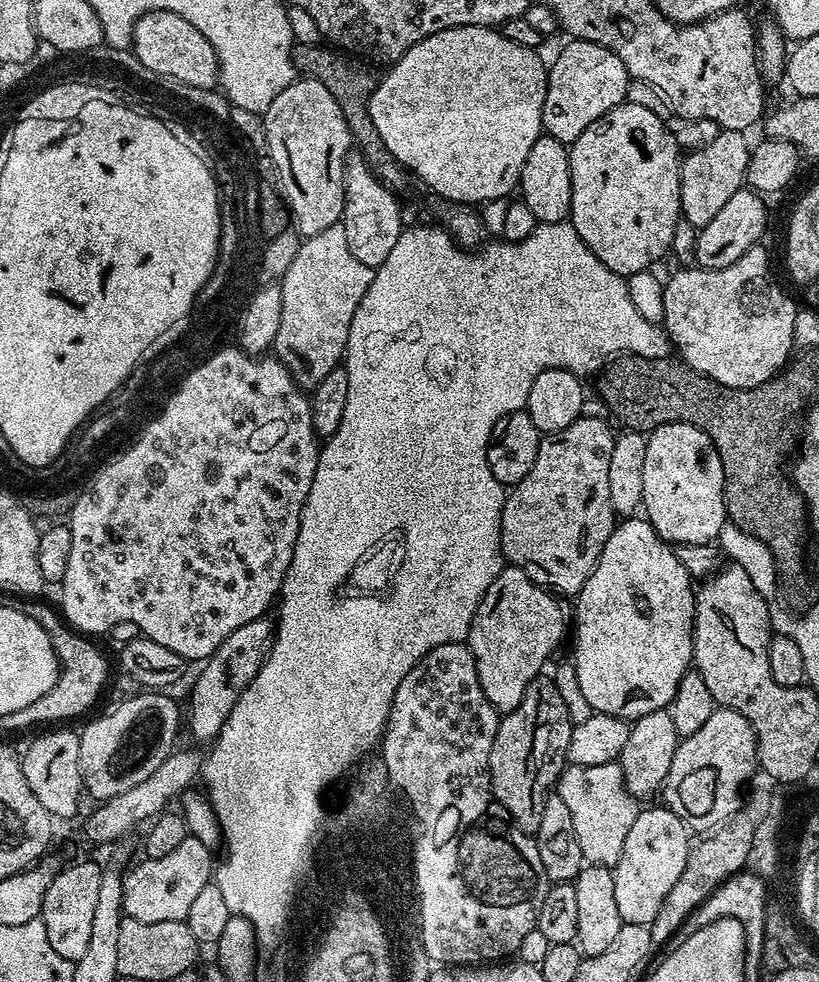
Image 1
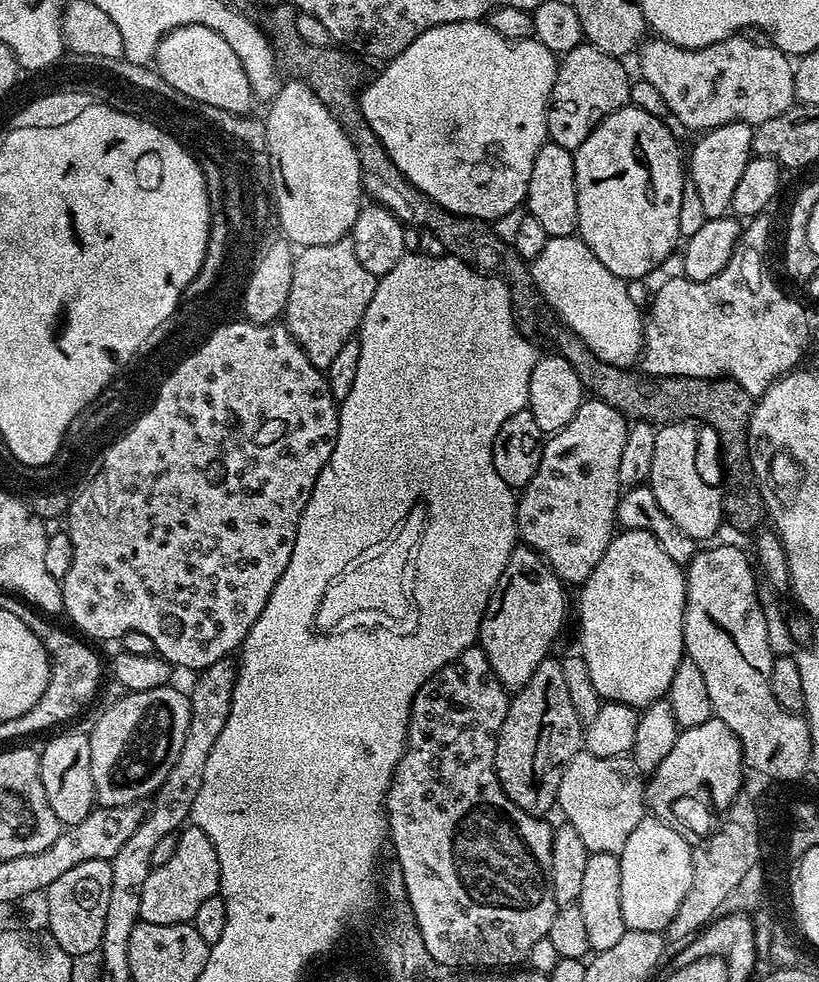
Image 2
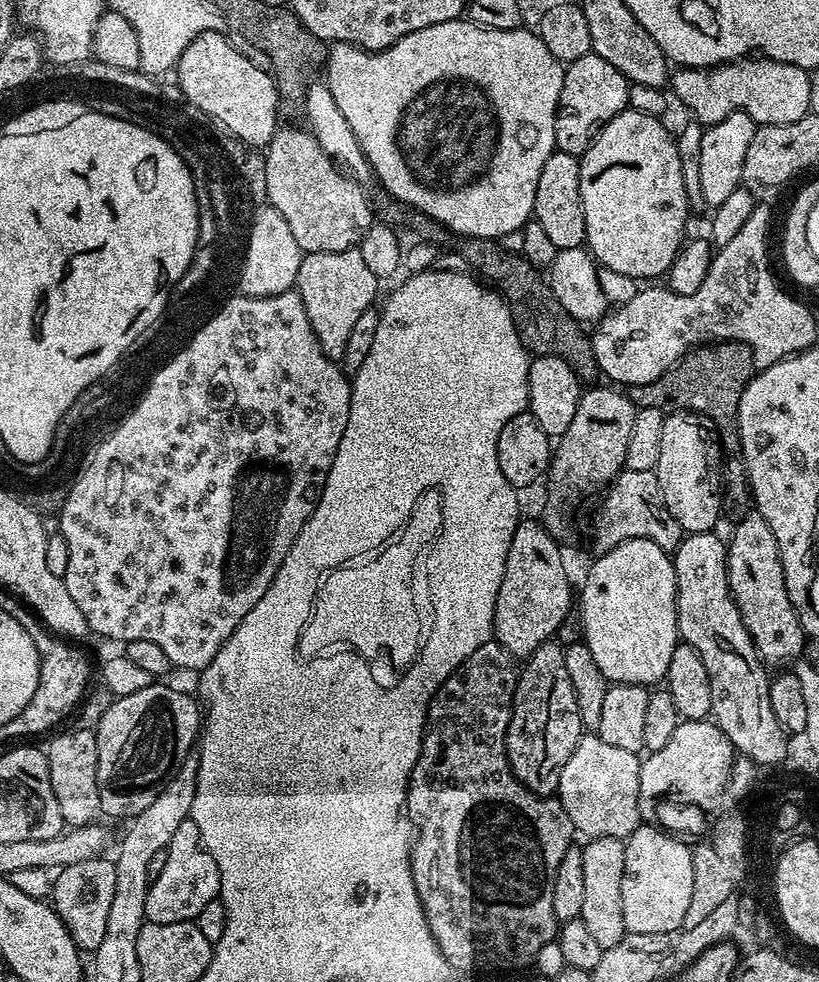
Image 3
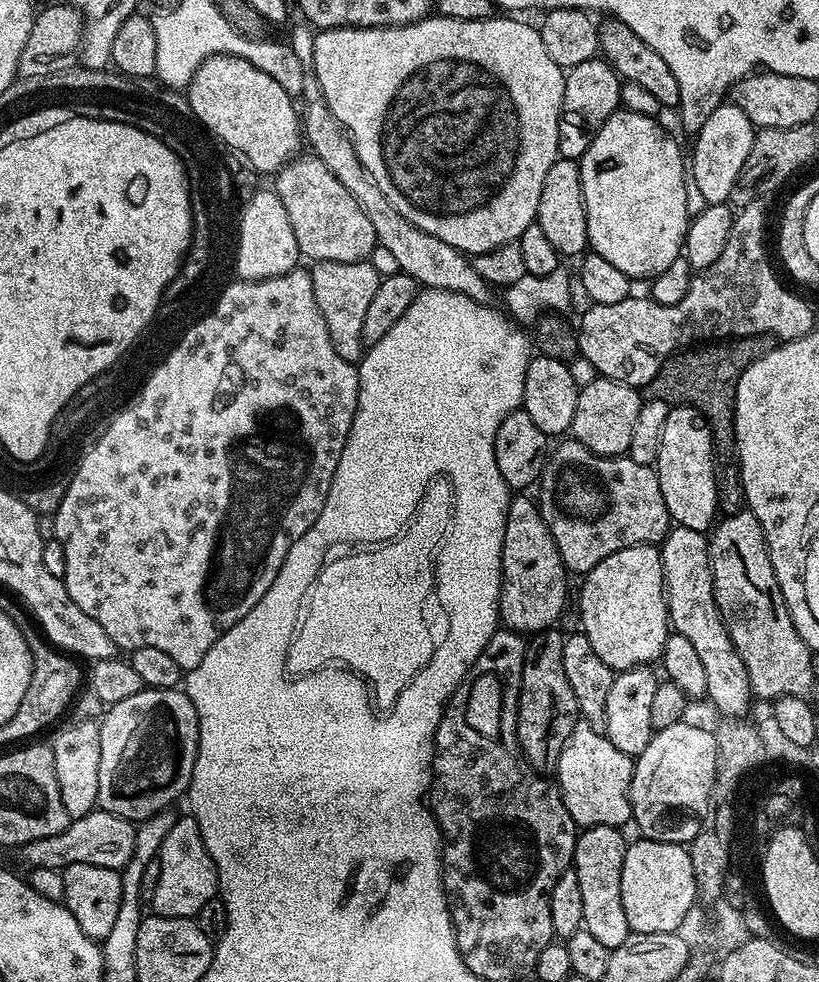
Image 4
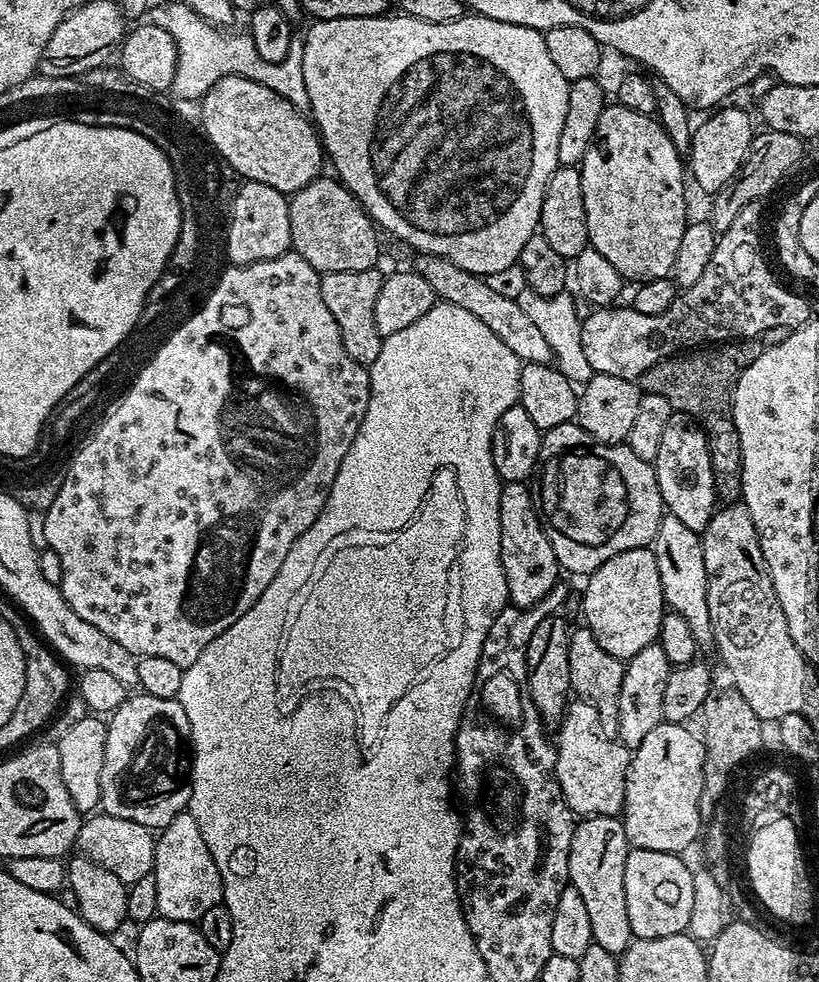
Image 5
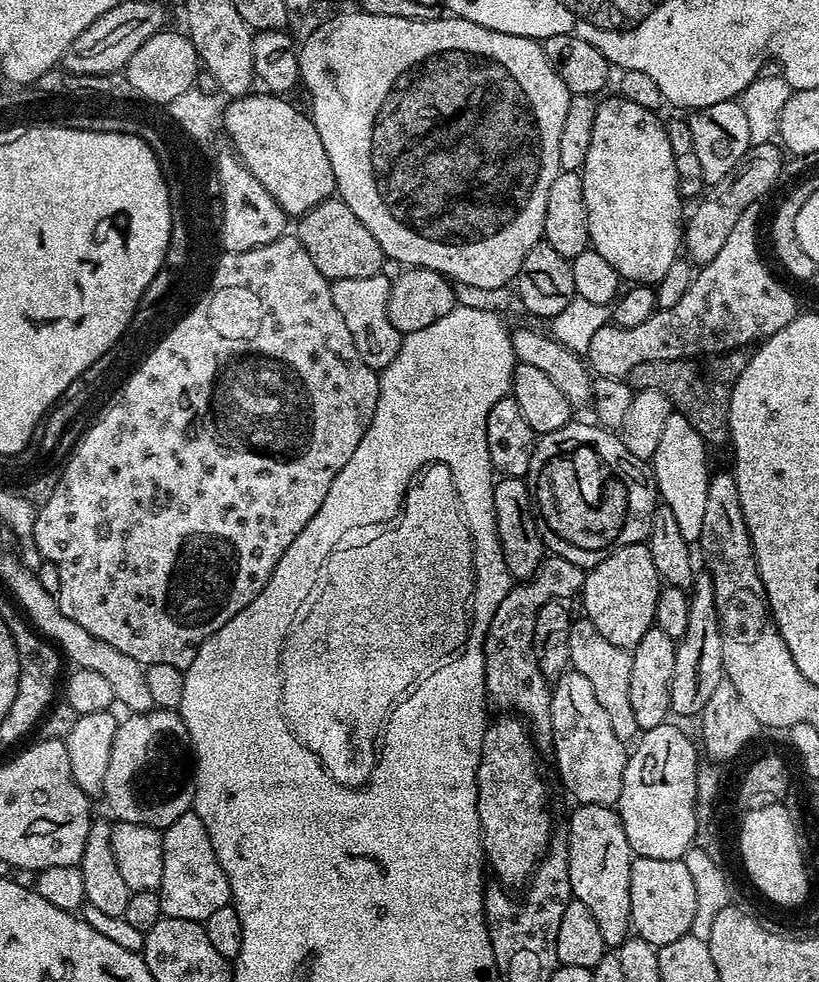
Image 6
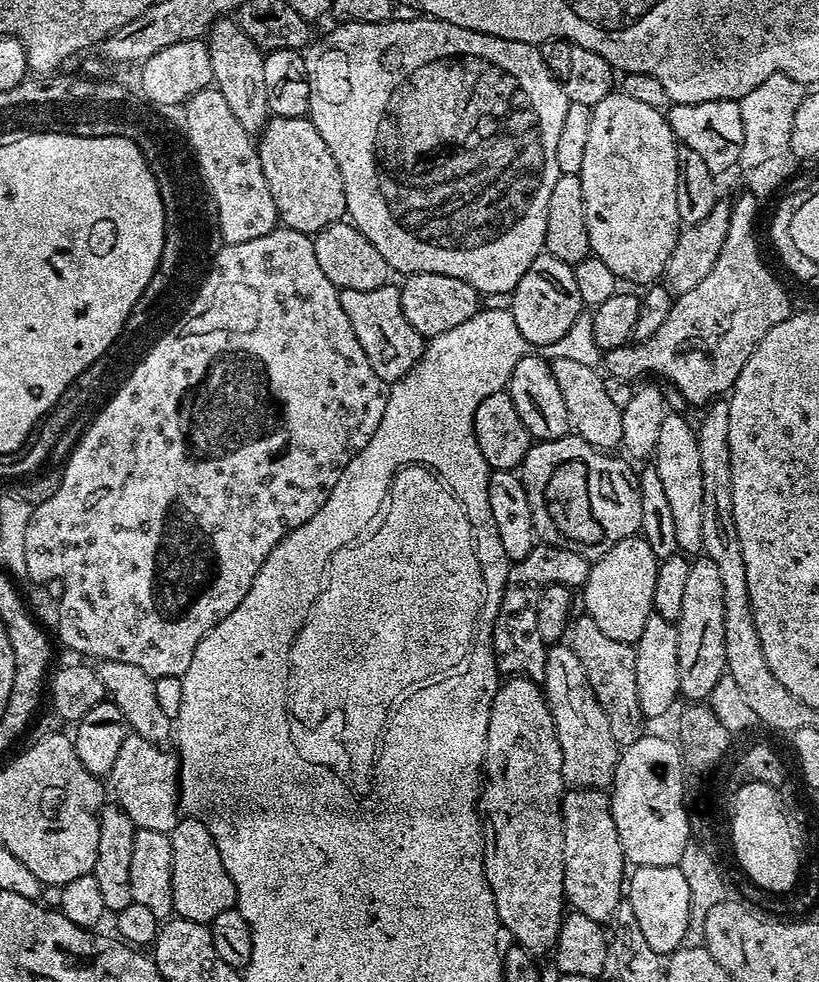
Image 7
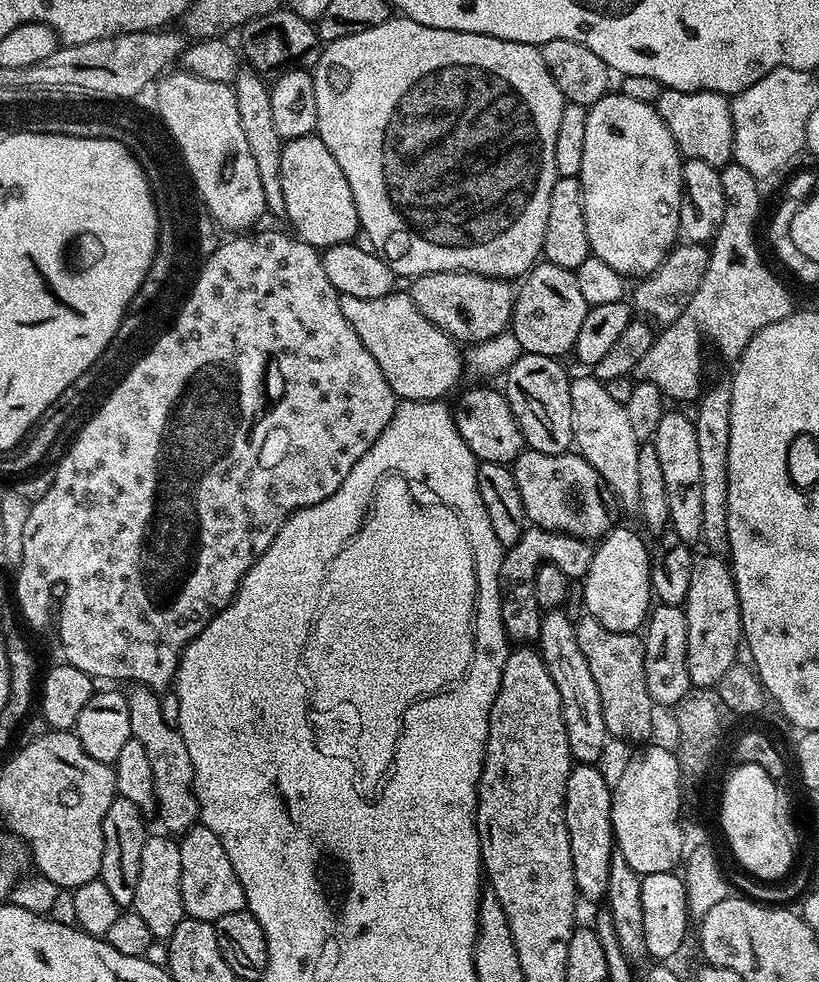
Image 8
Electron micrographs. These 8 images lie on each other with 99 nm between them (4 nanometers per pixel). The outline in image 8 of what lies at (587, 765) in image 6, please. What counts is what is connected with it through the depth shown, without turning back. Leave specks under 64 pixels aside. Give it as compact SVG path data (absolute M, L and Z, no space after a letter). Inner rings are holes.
M563 610L545 611L540 617L538 648L562 698L562 718L566 722L572 759L581 764L596 764L604 752L604 743L609 743L610 737L602 718L598 686L594 686L594 677L590 674L590 666L586 666L586 658L582 658L582 650L578 650L573 617Z

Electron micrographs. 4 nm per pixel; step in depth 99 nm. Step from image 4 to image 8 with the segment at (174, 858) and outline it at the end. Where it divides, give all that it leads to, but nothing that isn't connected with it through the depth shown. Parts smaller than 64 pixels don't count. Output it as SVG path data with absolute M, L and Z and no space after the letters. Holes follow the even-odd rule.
M199 822L192 825L178 840L182 854L182 904L184 911L194 920L215 922L222 914L234 914L245 911L246 901L242 882L222 850L222 842L214 830Z

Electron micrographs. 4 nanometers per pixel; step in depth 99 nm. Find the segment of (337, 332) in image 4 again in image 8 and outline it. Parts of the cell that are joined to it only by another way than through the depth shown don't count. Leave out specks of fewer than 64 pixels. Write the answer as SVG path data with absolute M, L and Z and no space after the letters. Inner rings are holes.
M391 292L382 298L350 298L341 296L342 314L354 326L354 334L362 338L362 346L374 354L374 362L382 366L386 382L401 400L439 400L460 380L466 368L457 341L445 334L434 322L422 316L412 297Z

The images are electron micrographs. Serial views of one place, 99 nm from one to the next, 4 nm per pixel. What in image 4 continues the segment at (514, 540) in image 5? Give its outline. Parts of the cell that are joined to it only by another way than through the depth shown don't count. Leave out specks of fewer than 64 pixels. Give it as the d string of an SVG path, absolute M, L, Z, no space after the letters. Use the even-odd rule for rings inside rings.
M516 494L508 501L506 514L506 534L502 542L502 571L504 580L500 583L500 618L503 627L521 634L535 634L553 627L564 608L564 599L568 596L568 580L562 558L558 554L558 546L552 537L552 531L540 513L540 505L528 494Z

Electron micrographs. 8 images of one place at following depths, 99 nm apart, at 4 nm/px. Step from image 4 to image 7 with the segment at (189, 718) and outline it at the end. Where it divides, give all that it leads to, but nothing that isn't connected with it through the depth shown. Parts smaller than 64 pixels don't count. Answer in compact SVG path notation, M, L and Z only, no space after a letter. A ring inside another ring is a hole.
M135 734L128 735L122 742L122 750L118 750L118 758L110 773L110 792L116 795L113 796L115 803L130 814L130 822L137 828L171 833L178 819L180 762L177 753L168 750Z

